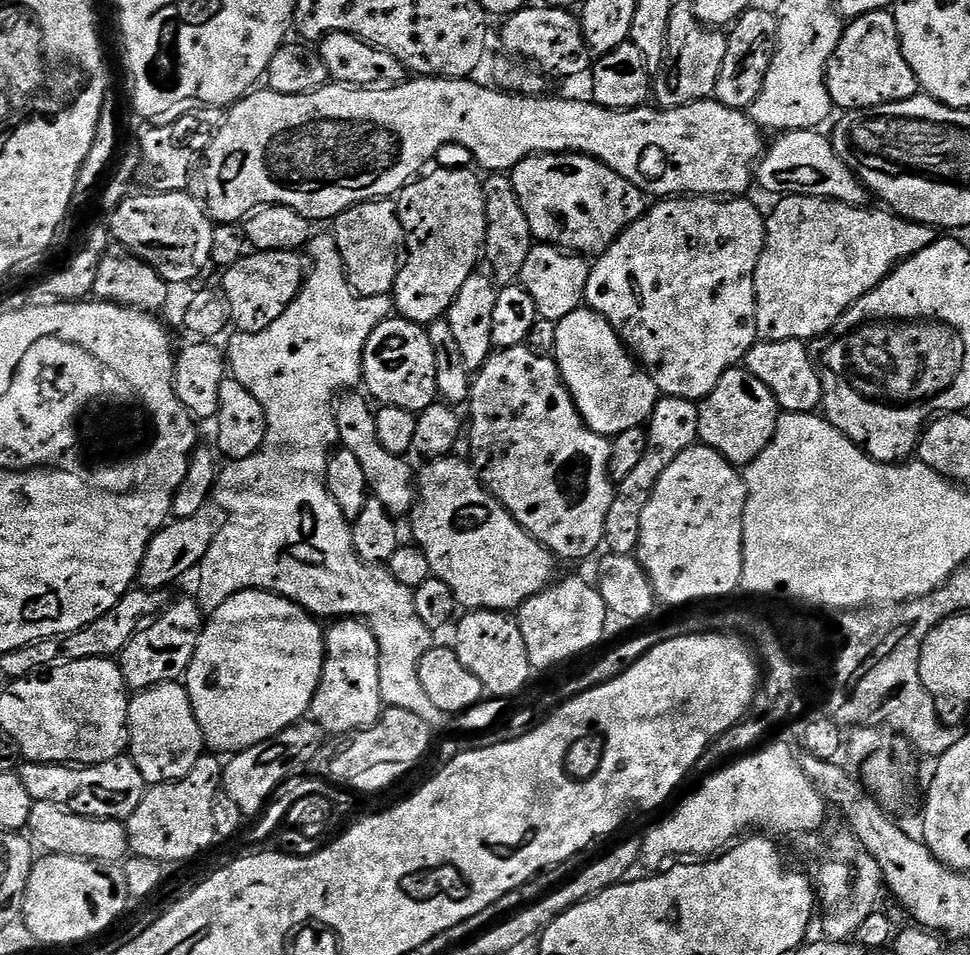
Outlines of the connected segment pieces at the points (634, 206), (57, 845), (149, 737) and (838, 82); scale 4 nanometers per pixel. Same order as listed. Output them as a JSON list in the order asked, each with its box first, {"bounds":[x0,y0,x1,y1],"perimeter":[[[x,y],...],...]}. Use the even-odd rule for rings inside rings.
[{"bounds":[510,152,650,258],"perimeter":[[[546,152],[527,156],[514,165],[510,175],[514,182],[514,194],[518,194],[518,202],[522,202],[533,237],[541,244],[555,244],[557,248],[578,252],[585,258],[601,256],[634,221],[641,220],[650,207],[649,197],[641,188],[634,186],[634,182],[581,152]]]},{"bounds":[27,802,129,862],"perimeter":[[[35,802],[30,810],[27,835],[37,849],[54,856],[77,856],[101,862],[120,862],[129,855],[128,830],[121,821],[103,820],[71,812],[54,802]]]},{"bounds":[128,682,206,785],"perimeter":[[[180,682],[155,684],[153,688],[145,688],[133,695],[128,702],[128,734],[132,760],[149,785],[164,784],[167,780],[180,780],[190,774],[190,770],[194,770],[194,762],[198,762],[198,758],[206,752],[204,735],[194,714],[192,699],[187,687]]]},{"bounds":[828,11,917,110],"perimeter":[[[891,11],[871,12],[855,17],[845,27],[828,63],[828,93],[840,110],[873,108],[909,100],[917,95],[914,70],[902,54],[896,17]]]}]

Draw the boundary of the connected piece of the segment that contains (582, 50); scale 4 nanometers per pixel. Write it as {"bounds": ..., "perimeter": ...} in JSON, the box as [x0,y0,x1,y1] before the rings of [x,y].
{"bounds":[500,6,594,77],"perimeter":[[[525,6],[501,24],[504,25],[500,28],[500,44],[512,55],[509,57],[531,62],[541,73],[549,77],[580,76],[583,72],[585,75],[594,63],[594,54],[588,49],[584,31],[575,11],[551,6]]]}

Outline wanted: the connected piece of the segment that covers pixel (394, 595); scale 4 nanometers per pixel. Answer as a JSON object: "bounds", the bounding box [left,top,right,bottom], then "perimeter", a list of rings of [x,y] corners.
{"bounds":[198,262,437,718],"perimeter":[[[339,262],[320,264],[313,272],[311,269],[307,273],[305,282],[300,287],[300,293],[294,298],[294,302],[290,302],[290,306],[282,314],[282,318],[270,322],[270,326],[266,326],[266,330],[261,332],[240,332],[229,342],[228,352],[226,348],[226,360],[230,365],[231,375],[242,386],[246,386],[246,390],[250,390],[250,394],[254,394],[254,398],[258,398],[258,402],[262,402],[264,413],[268,416],[268,431],[258,452],[250,454],[250,458],[225,463],[225,468],[223,465],[222,471],[219,473],[214,500],[215,503],[226,510],[226,515],[222,530],[218,530],[218,538],[214,538],[214,546],[210,546],[210,550],[206,550],[206,558],[200,563],[198,569],[198,575],[200,575],[198,603],[205,613],[210,614],[214,610],[218,610],[218,606],[222,606],[222,602],[226,602],[236,592],[259,590],[262,592],[274,592],[278,596],[285,596],[287,600],[294,600],[301,608],[305,608],[307,612],[311,612],[317,618],[325,618],[324,616],[328,616],[327,618],[363,618],[372,628],[374,638],[378,638],[378,646],[380,647],[378,682],[380,683],[380,693],[385,705],[390,708],[410,710],[414,714],[425,718],[432,718],[432,716],[437,715],[437,710],[430,698],[426,696],[426,690],[422,688],[422,682],[418,678],[418,666],[422,654],[426,654],[429,648],[433,647],[433,629],[428,628],[426,622],[422,622],[422,618],[418,618],[418,610],[414,610],[413,589],[402,586],[402,582],[398,582],[388,573],[387,567],[368,564],[362,558],[358,558],[352,541],[352,525],[342,514],[342,510],[338,510],[338,502],[334,502],[326,482],[330,450],[337,447],[340,439],[338,426],[336,425],[334,401],[337,399],[338,394],[355,389],[361,383],[364,375],[364,347],[366,342],[370,338],[370,334],[374,334],[376,327],[384,320],[389,319],[393,312],[394,305],[391,295],[360,296],[353,290],[352,283],[348,281],[348,274],[345,272],[343,264]]]}

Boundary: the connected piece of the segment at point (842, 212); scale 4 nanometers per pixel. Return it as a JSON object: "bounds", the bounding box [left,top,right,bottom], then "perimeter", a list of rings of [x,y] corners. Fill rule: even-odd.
{"bounds":[754,196,938,342],"perimeter":[[[784,196],[777,200],[776,209],[766,216],[764,249],[754,274],[756,335],[760,340],[809,342],[815,336],[827,337],[851,304],[881,284],[896,265],[938,239],[937,229],[929,224],[905,220],[891,210],[875,212],[869,206],[827,200],[824,196]]]}

